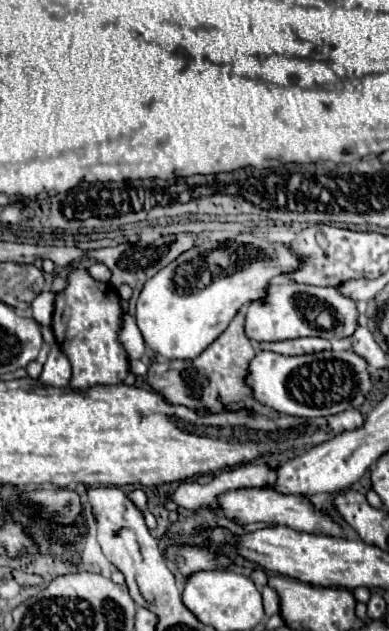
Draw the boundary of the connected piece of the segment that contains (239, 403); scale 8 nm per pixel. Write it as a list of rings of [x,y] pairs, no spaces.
[[[243,306],[237,312],[237,316],[227,326],[227,330],[213,344],[209,344],[197,358],[161,360],[161,362],[151,364],[149,374],[147,374],[149,386],[155,392],[163,394],[165,400],[169,400],[171,404],[183,404],[197,412],[203,412],[203,410],[221,412],[223,408],[229,408],[229,410],[247,408],[247,404],[243,404],[243,400],[251,398],[251,390],[245,384],[245,376],[247,376],[247,366],[249,366],[251,358],[255,356],[255,352],[243,330],[245,308],[247,306]]]

